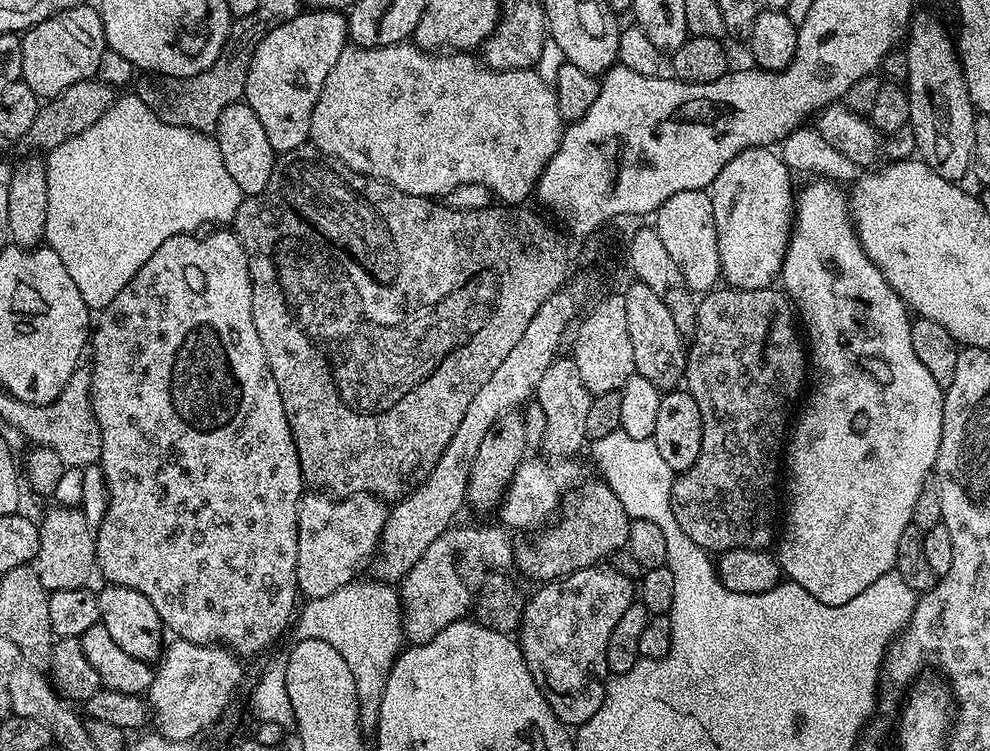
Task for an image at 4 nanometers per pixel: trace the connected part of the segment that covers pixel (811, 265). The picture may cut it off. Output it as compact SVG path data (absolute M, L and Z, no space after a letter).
M816 182L820 184L812 184L804 193L799 193L798 203L794 208L794 223L792 225L792 234L788 241L788 248L784 251L784 261L780 267L779 283L782 285L783 291L786 293L789 301L794 305L797 313L804 312L804 324L802 320L802 328L806 333L806 348L810 353L810 364L816 367L816 389L812 392L812 397L808 400L808 405L804 408L804 413L800 416L800 421L795 424L790 432L790 439L786 444L786 472L788 468L788 517L783 517L782 532L784 528L784 541L780 545L777 543L774 548L776 561L780 563L781 573L791 583L802 586L802 590L806 590L806 594L814 594L814 598L818 598L818 602L822 602L826 606L842 606L846 602L850 602L854 598L858 598L858 594L862 594L862 590L866 590L866 586L874 586L874 582L878 582L878 578L882 578L882 574L893 571L896 566L896 555L898 554L898 538L902 538L902 530L906 530L908 525L912 523L912 515L914 514L914 502L918 502L918 494L922 494L922 490L926 487L927 478L936 467L936 459L938 458L938 446L942 442L942 410L944 409L944 393L945 389L938 386L938 382L934 382L934 377L926 371L926 366L922 366L922 362L918 362L918 354L914 354L914 346L910 343L910 330L912 329L912 320L910 319L910 309L907 304L902 302L902 298L890 286L890 282L886 282L886 278L876 266L874 262L870 262L870 258L864 253L864 247L861 246L860 240L856 237L856 226L852 223L852 213L849 205L844 204L840 200L824 200L831 194L833 185L828 182Z

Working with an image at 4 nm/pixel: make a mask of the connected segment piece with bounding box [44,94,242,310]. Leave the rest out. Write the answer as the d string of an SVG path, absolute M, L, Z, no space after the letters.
M134 94L119 95L110 106L110 110L106 110L106 114L102 114L102 118L98 118L98 122L90 126L90 130L82 130L82 134L70 138L70 142L62 142L62 146L51 149L47 153L46 163L48 205L46 206L44 238L47 247L52 248L54 254L58 254L58 258L62 258L62 266L66 266L70 278L74 278L74 286L78 286L78 294L82 294L90 310L102 310L109 304L124 289L126 282L130 282L130 278L138 274L138 270L148 261L150 254L154 254L154 250L158 250L158 246L166 242L166 238L195 233L197 228L215 225L212 224L215 220L235 221L236 211L242 199L242 193L234 183L234 178L230 178L230 173L226 171L226 162L222 162L222 154L211 135L162 122L150 111L146 102L142 102L142 98Z

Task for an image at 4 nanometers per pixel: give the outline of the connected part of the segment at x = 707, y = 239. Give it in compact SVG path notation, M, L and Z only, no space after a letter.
M682 190L682 194L674 194L674 198L666 198L666 202L662 202L662 206L654 213L654 219L656 219L654 227L658 238L662 238L662 246L666 246L666 254L670 254L670 258L674 258L674 262L680 268L683 283L700 294L715 289L721 283L722 273L718 254L718 230L714 222L711 195L704 190Z

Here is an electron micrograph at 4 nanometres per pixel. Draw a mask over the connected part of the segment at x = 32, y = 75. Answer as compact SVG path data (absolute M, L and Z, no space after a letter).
M81 2L78 6L56 12L50 18L38 22L27 32L20 36L22 46L22 74L20 79L23 84L34 90L37 98L55 98L66 90L66 86L74 86L74 82L93 79L98 70L98 58L102 58L106 47L104 42L104 27L100 17L99 7Z

